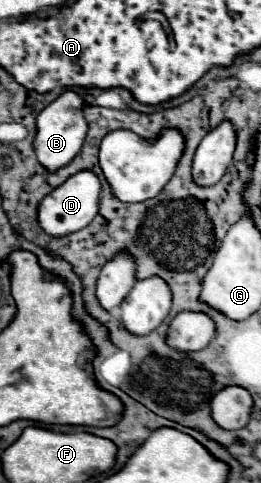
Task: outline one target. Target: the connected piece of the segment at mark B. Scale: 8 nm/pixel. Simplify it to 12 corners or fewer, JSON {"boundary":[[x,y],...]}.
{"boundary":[[64,91],[36,117],[34,151],[54,173],[82,149],[82,97]]}

